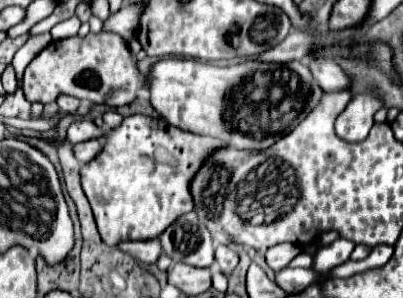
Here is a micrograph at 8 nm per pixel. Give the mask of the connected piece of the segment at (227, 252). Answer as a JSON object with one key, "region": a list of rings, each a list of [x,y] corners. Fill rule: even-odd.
{"region":[[[218,246],[216,248],[216,262],[218,262],[218,266],[222,268],[224,274],[230,274],[238,264],[238,254],[230,246]]]}

